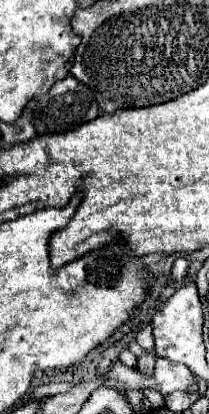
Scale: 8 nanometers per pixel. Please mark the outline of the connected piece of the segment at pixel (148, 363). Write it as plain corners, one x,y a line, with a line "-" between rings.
148,352
146,356
142,356
142,358
138,360
138,368
140,368
140,372
142,372
142,374
146,374
146,376
152,376
152,374
154,374
155,363
156,356

